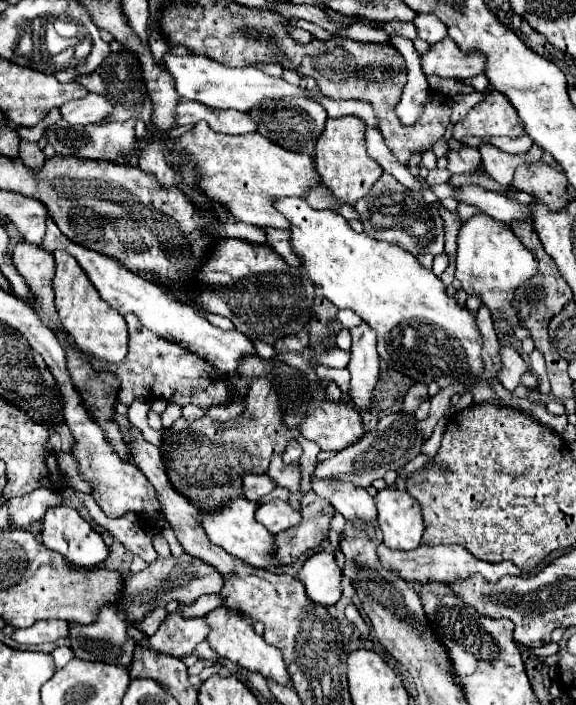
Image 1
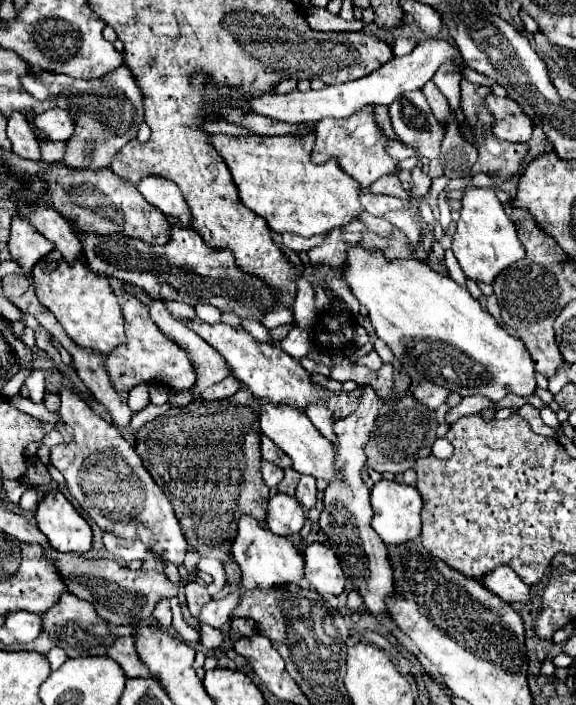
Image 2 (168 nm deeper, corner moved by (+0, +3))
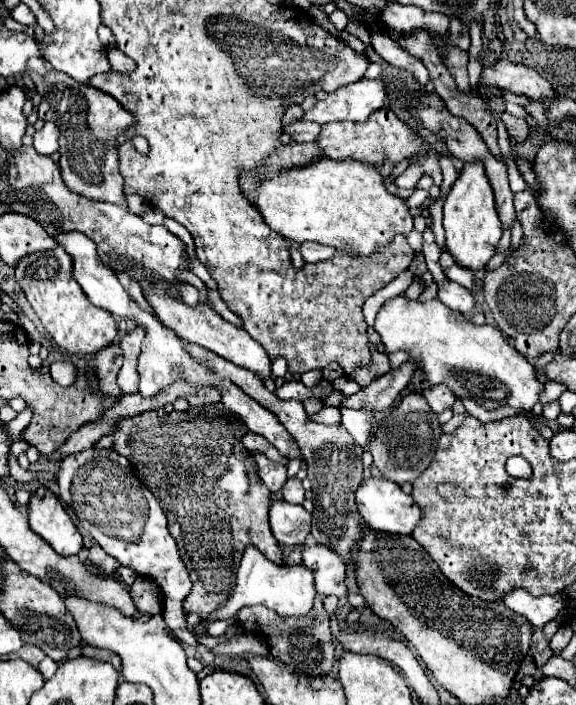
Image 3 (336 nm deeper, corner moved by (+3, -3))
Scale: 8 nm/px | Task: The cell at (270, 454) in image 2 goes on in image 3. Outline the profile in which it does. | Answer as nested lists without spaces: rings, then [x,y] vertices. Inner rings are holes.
[[[247,432],[247,436],[243,436],[243,446],[245,446],[249,452],[267,452],[269,442],[267,442],[263,436],[259,436],[259,434]]]

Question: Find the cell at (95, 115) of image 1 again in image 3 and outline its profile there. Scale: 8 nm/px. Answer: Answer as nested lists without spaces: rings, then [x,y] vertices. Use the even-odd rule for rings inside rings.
[[[45,122],[45,126],[39,132],[35,132],[35,136],[33,136],[33,148],[39,154],[55,154],[57,138],[59,138],[57,126],[53,122]]]

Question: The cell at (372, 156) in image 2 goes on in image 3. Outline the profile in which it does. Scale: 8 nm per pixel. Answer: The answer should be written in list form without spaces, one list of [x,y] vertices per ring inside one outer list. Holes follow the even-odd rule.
[[[381,108],[381,110],[373,112],[365,122],[323,124],[317,144],[321,146],[321,150],[325,152],[327,158],[333,158],[333,160],[353,158],[353,160],[361,160],[367,164],[383,164],[385,160],[399,164],[405,158],[409,158],[413,152],[417,152],[417,148],[419,148],[417,136],[413,136],[409,132],[407,124],[403,124],[391,108]]]

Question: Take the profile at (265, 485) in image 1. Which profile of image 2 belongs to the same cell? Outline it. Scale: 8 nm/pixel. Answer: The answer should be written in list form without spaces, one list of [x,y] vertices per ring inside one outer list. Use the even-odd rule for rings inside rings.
[[[262,460],[262,478],[264,478],[264,482],[266,482],[270,488],[276,488],[276,486],[280,484],[280,480],[284,478],[284,472],[282,472],[280,466]]]

